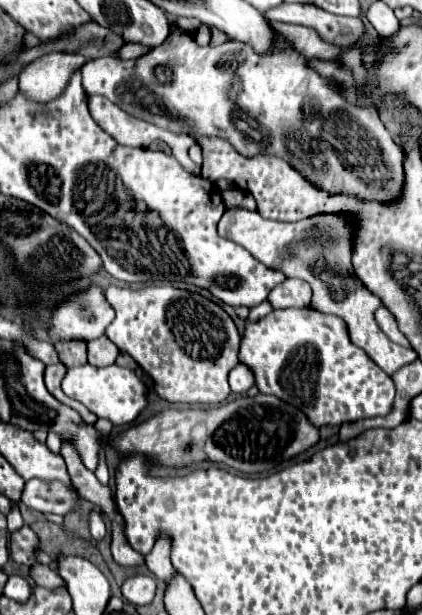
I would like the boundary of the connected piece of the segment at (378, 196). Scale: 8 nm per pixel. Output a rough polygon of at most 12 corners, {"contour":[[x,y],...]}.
{"contour":[[172,28],[136,60],[54,52],[36,102],[88,96],[392,200],[402,148],[294,46]]}

